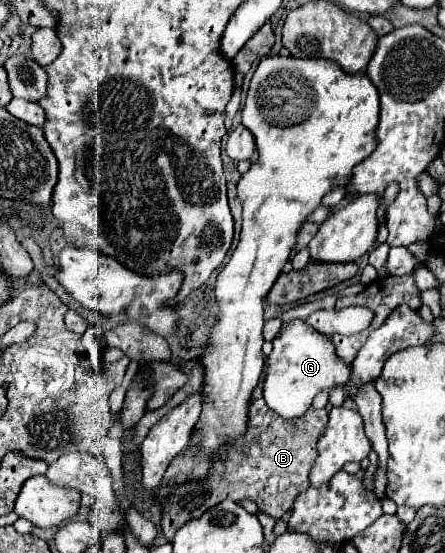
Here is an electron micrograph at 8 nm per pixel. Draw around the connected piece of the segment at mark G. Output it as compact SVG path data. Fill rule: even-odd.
M293 320L281 326L281 332L273 340L273 352L267 358L267 378L263 398L267 406L283 418L299 418L303 416L315 394L321 390L329 392L335 386L345 386L351 374L351 366L343 366L335 358L335 346L331 346L329 338L323 338L311 330L303 320Z

